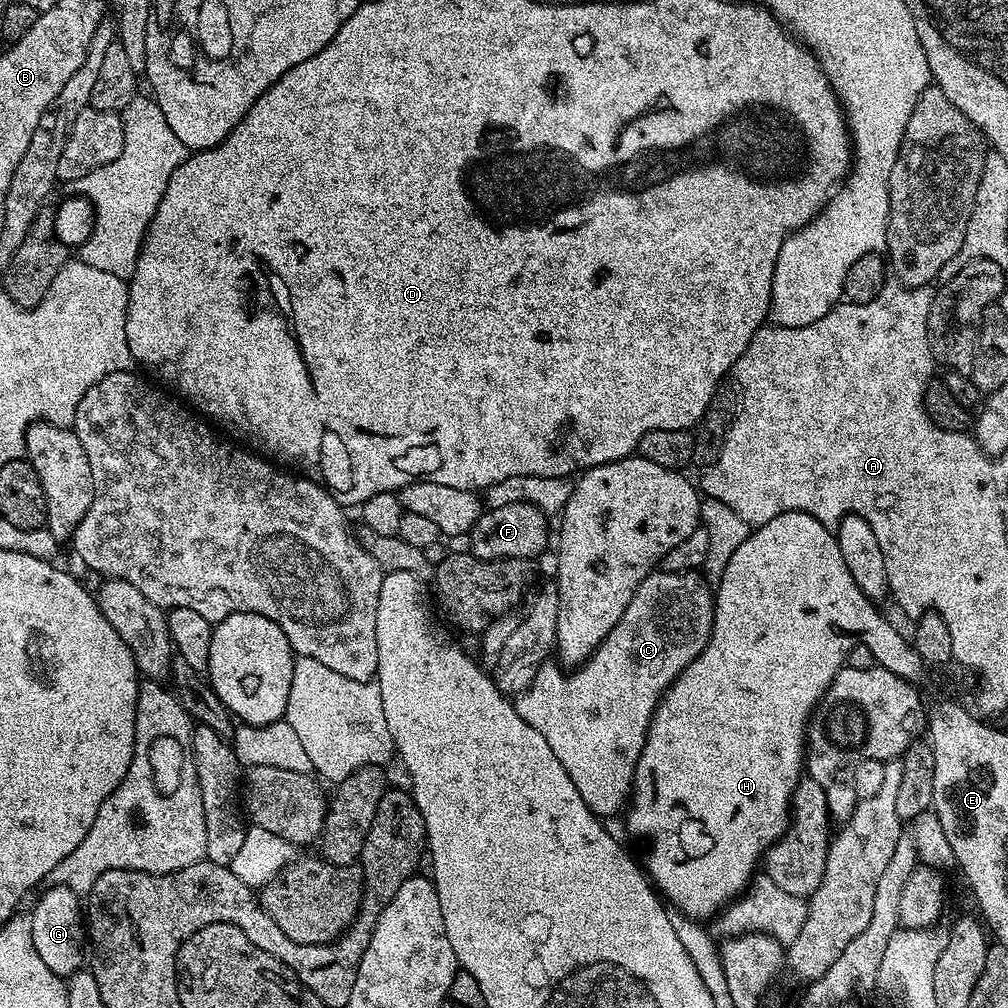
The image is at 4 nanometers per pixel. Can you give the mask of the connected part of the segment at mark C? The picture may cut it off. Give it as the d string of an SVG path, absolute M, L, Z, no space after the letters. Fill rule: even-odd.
M657 570L651 572L642 582L642 586L638 586L634 598L630 598L630 606L626 606L626 614L622 614L622 618L618 618L618 626L614 626L614 630L610 630L610 634L606 634L604 641L597 646L596 651L583 664L575 670L569 671L572 672L569 676L563 676L560 673L562 668L559 663L545 662L542 666L538 666L538 674L534 674L534 682L530 682L528 689L515 697L514 703L520 717L530 726L534 726L534 730L538 730L538 734L542 734L542 738L546 738L546 742L550 742L550 750L554 750L558 762L562 762L562 766L566 766L566 774L570 774L570 780L574 782L574 786L578 786L578 794L582 794L582 802L586 802L586 806L590 806L590 810L596 816L609 818L608 816L614 815L620 807L623 809L629 803L632 779L636 773L638 758L642 754L644 743L648 737L648 727L652 721L652 715L656 712L656 705L660 703L660 697L668 689L668 685L674 683L676 675L690 662L694 662L694 658L698 658L698 654L707 646L712 633L713 607L713 589L709 587L699 571L665 572Z

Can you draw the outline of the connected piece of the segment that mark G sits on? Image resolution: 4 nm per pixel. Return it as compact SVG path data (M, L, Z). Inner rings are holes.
M48 886L40 894L36 909L30 912L34 948L50 970L67 978L73 972L81 971L86 964L86 916L82 911L82 900L77 892L66 886Z

